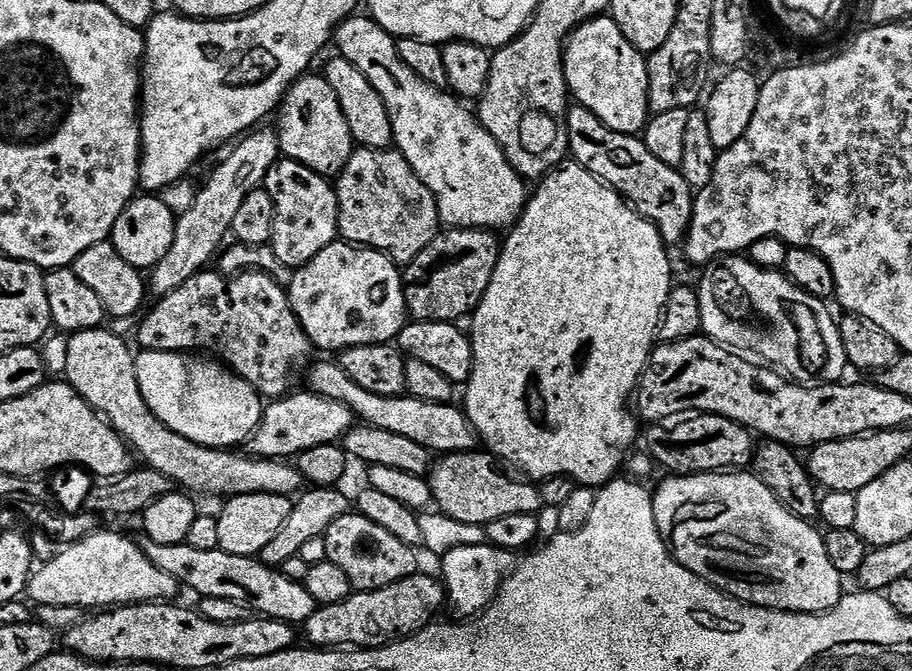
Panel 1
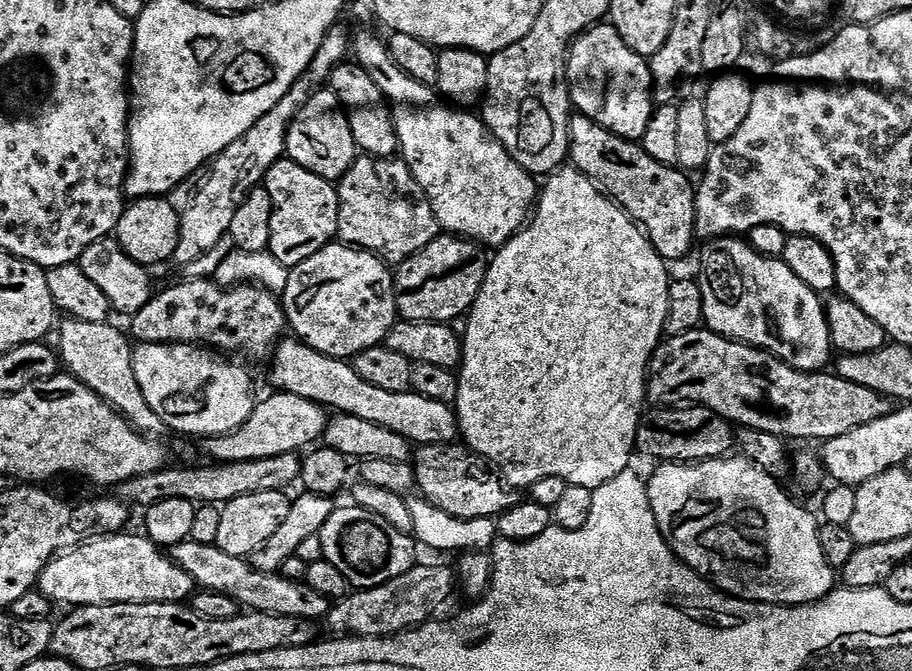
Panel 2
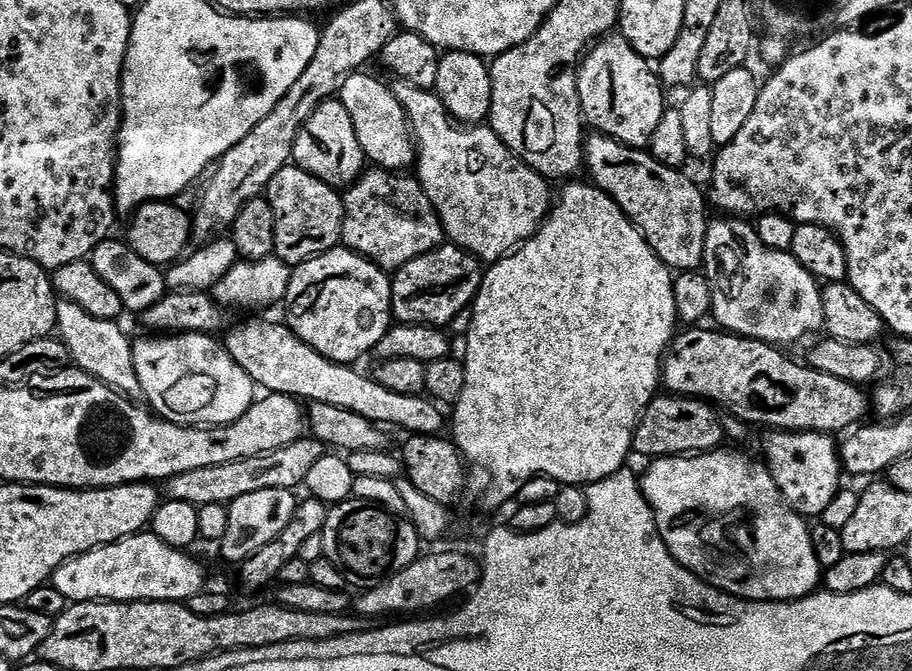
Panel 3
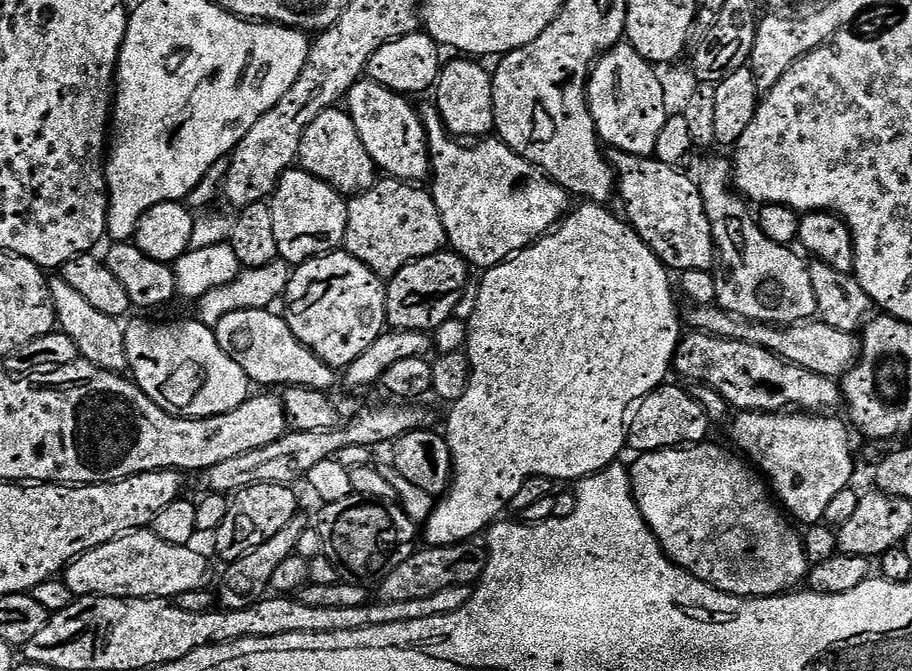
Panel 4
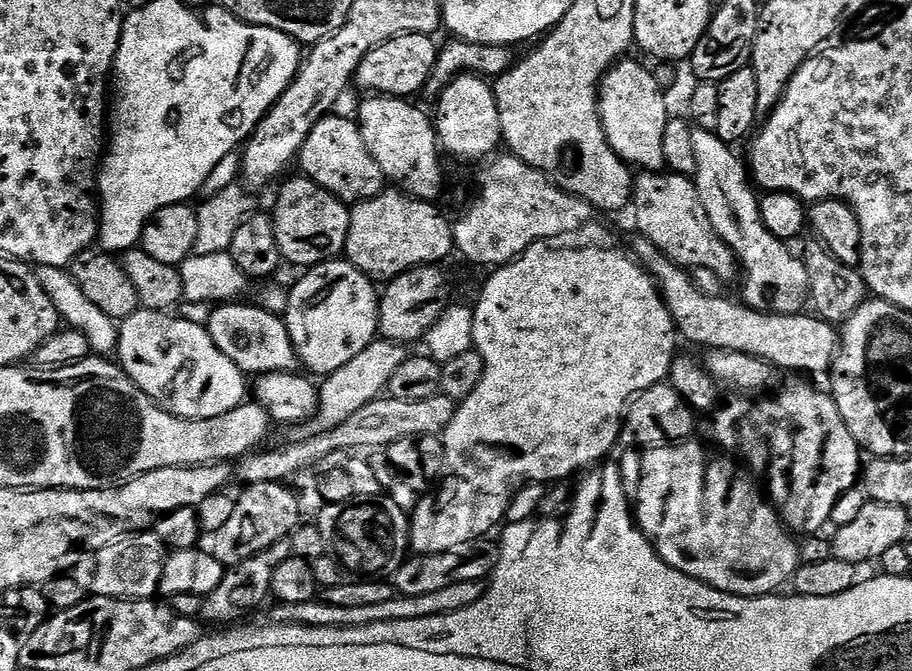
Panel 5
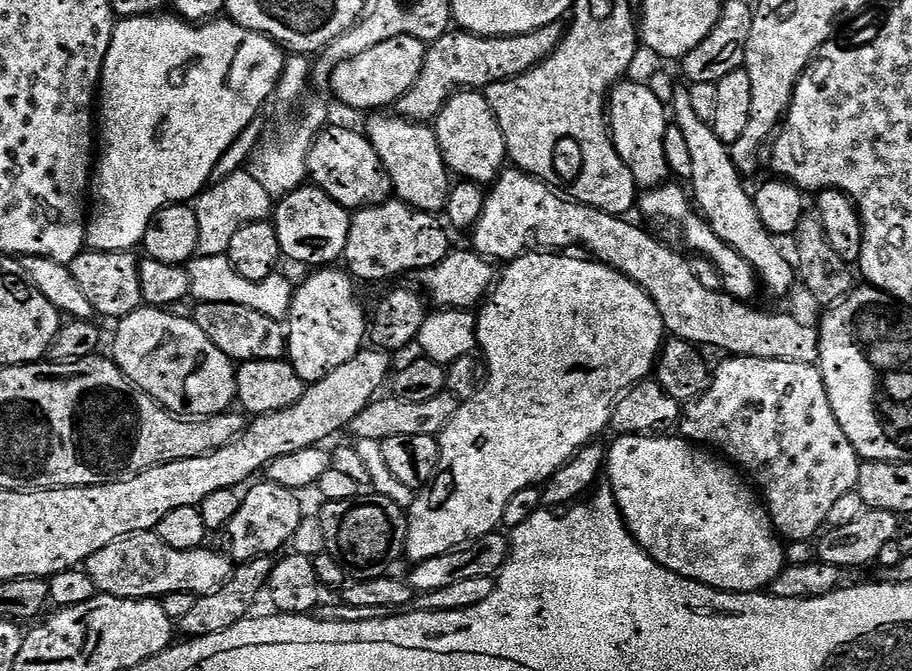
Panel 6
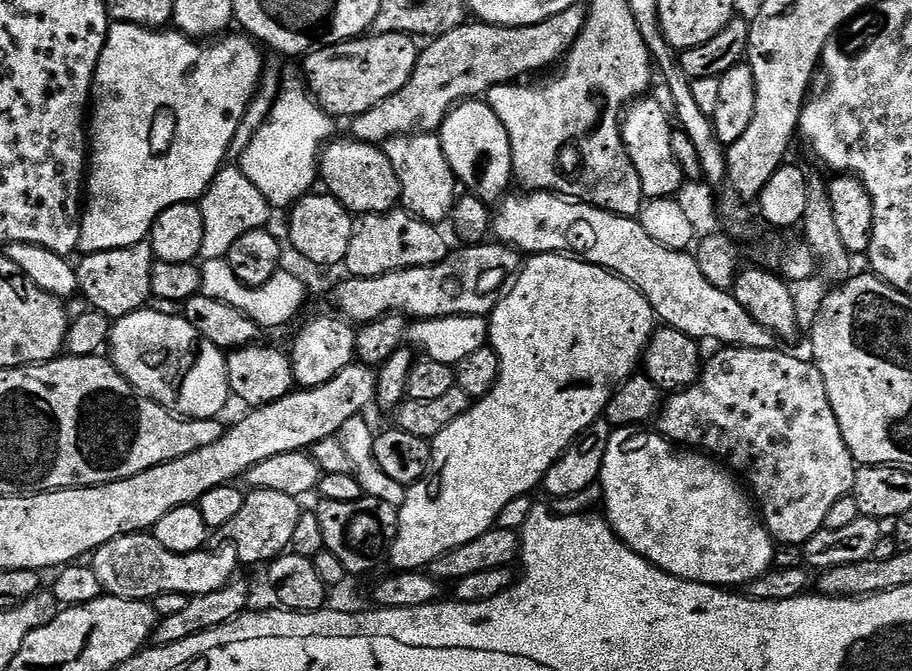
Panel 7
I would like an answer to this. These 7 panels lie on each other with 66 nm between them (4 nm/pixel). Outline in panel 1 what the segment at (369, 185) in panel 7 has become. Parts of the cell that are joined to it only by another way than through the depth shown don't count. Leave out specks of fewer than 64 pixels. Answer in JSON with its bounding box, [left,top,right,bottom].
[279,74,354,178]

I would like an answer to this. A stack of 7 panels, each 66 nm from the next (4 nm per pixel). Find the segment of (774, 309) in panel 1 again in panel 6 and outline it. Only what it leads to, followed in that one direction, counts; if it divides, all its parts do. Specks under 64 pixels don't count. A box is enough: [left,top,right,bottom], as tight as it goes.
[670,87,798,296]

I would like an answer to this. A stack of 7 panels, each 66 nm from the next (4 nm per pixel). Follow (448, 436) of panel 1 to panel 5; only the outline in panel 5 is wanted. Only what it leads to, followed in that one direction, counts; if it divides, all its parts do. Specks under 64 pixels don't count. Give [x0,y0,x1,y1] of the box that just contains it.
[206,302,298,377]

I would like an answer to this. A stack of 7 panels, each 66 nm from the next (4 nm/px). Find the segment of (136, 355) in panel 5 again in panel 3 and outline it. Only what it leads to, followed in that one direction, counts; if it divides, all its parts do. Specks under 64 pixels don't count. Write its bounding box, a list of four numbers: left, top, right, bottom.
[132,332,258,426]

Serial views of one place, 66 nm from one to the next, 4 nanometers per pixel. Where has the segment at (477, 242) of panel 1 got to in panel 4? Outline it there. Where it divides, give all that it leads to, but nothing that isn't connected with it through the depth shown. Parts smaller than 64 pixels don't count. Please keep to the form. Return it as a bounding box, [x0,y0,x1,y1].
[386,250,468,333]

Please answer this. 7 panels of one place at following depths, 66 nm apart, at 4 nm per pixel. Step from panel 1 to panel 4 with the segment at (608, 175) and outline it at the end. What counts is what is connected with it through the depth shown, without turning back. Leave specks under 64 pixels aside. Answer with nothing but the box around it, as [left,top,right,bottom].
[610,151,718,274]

